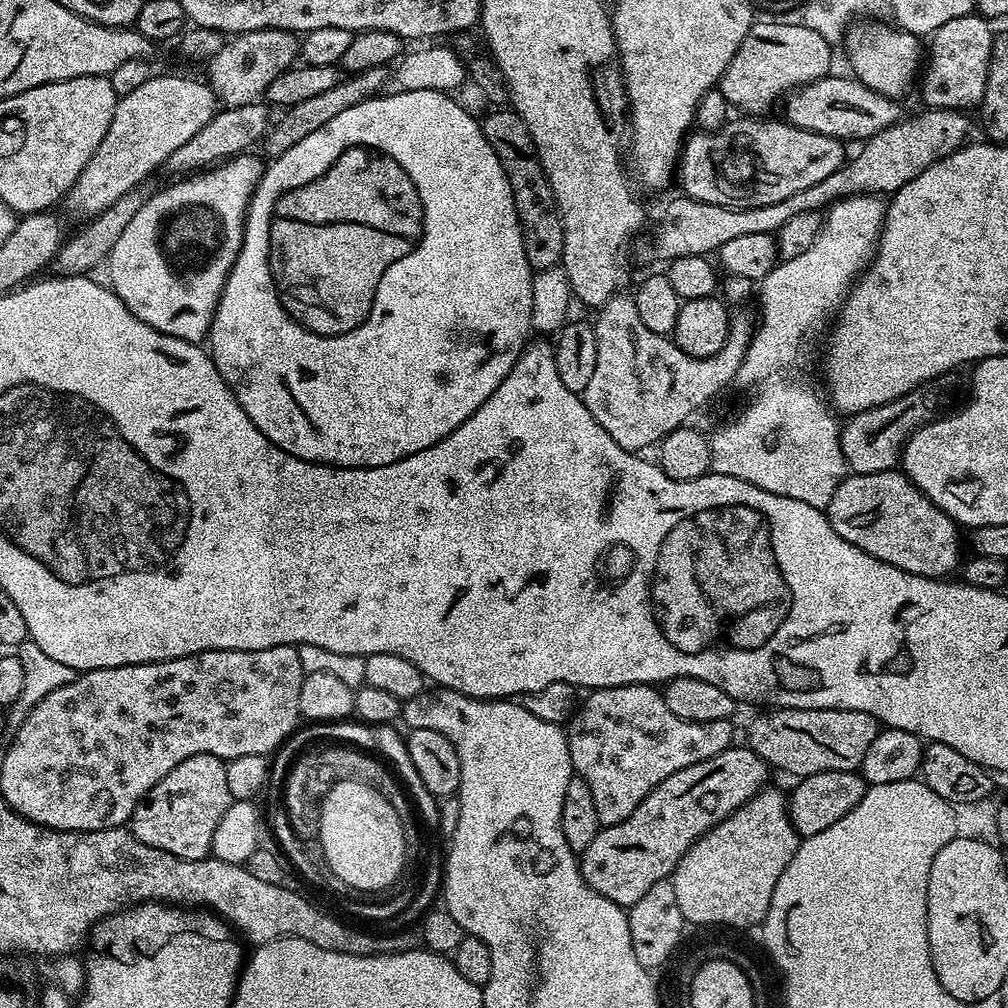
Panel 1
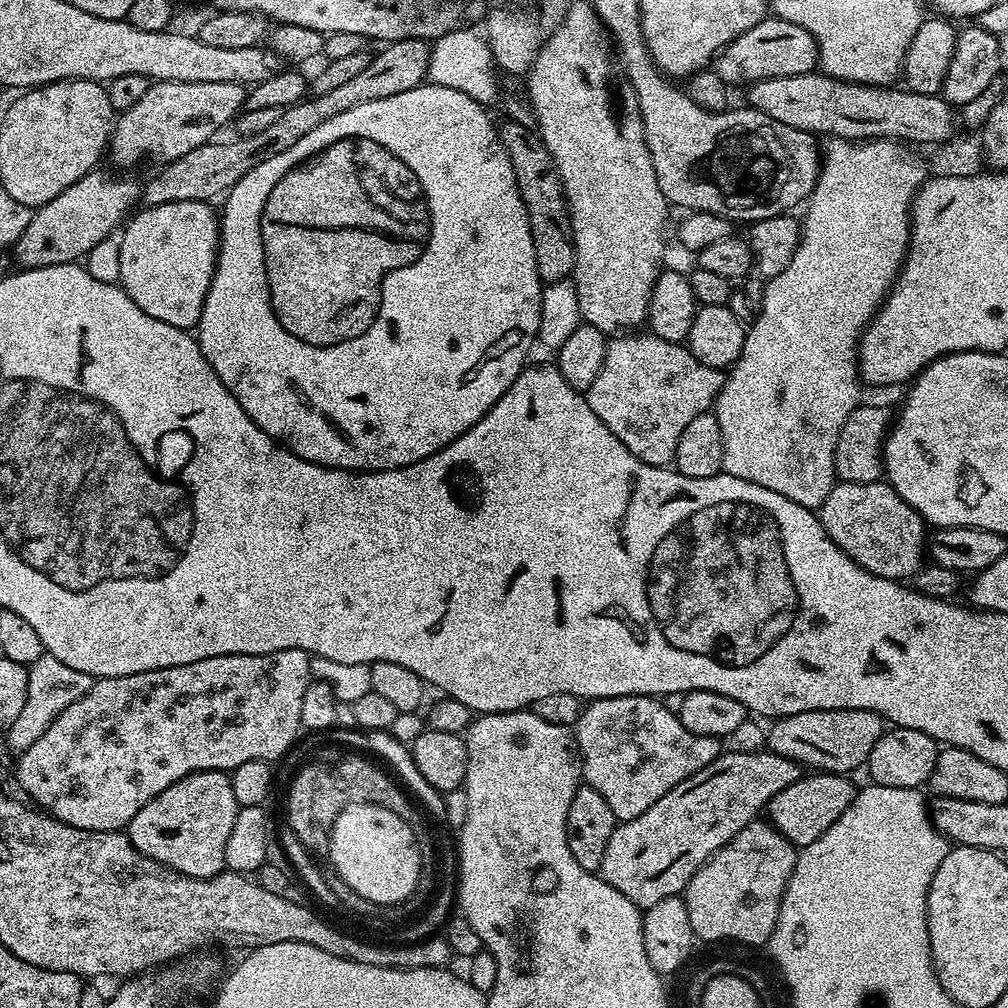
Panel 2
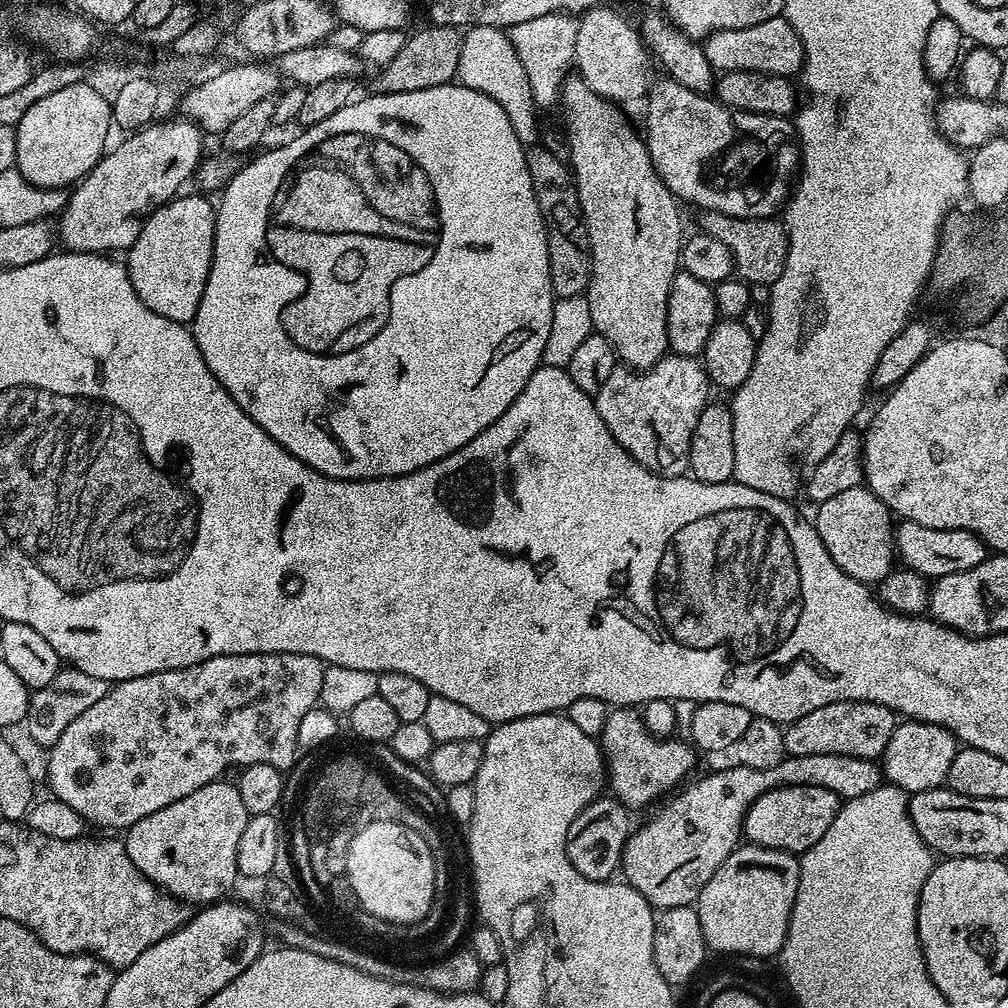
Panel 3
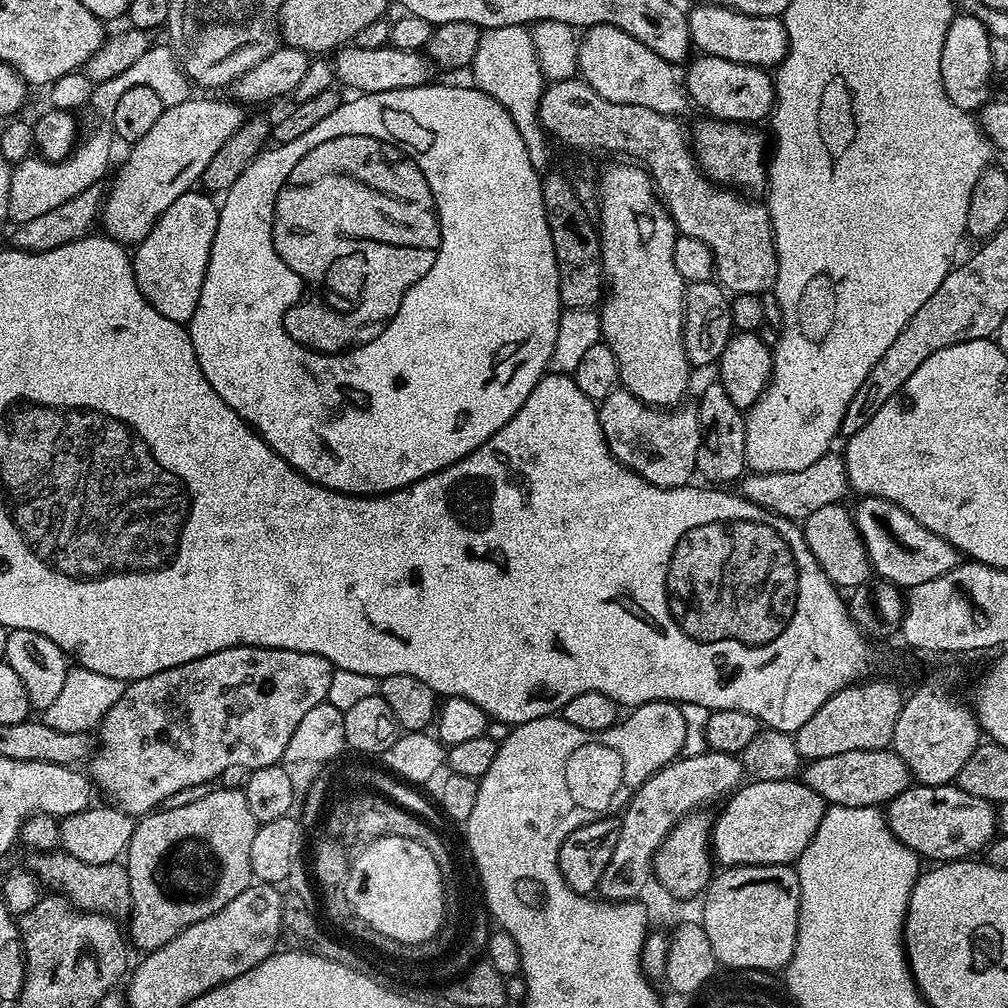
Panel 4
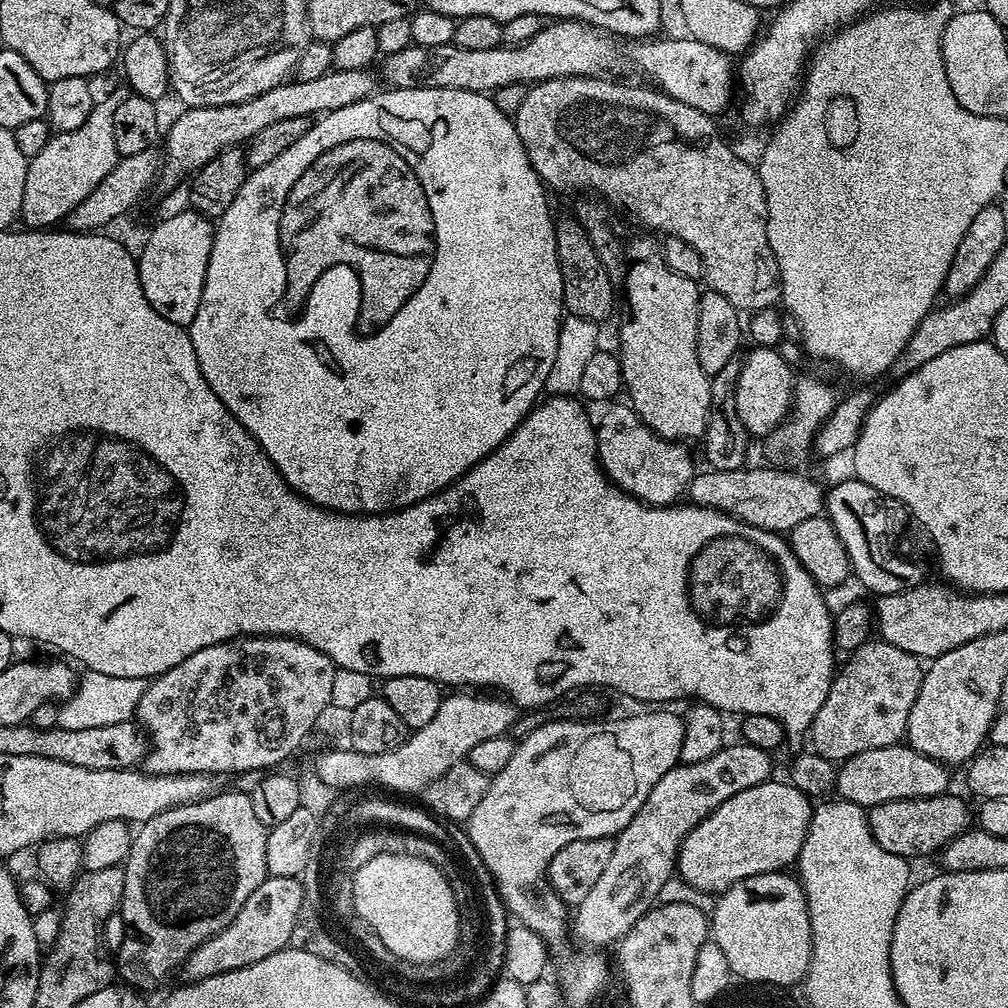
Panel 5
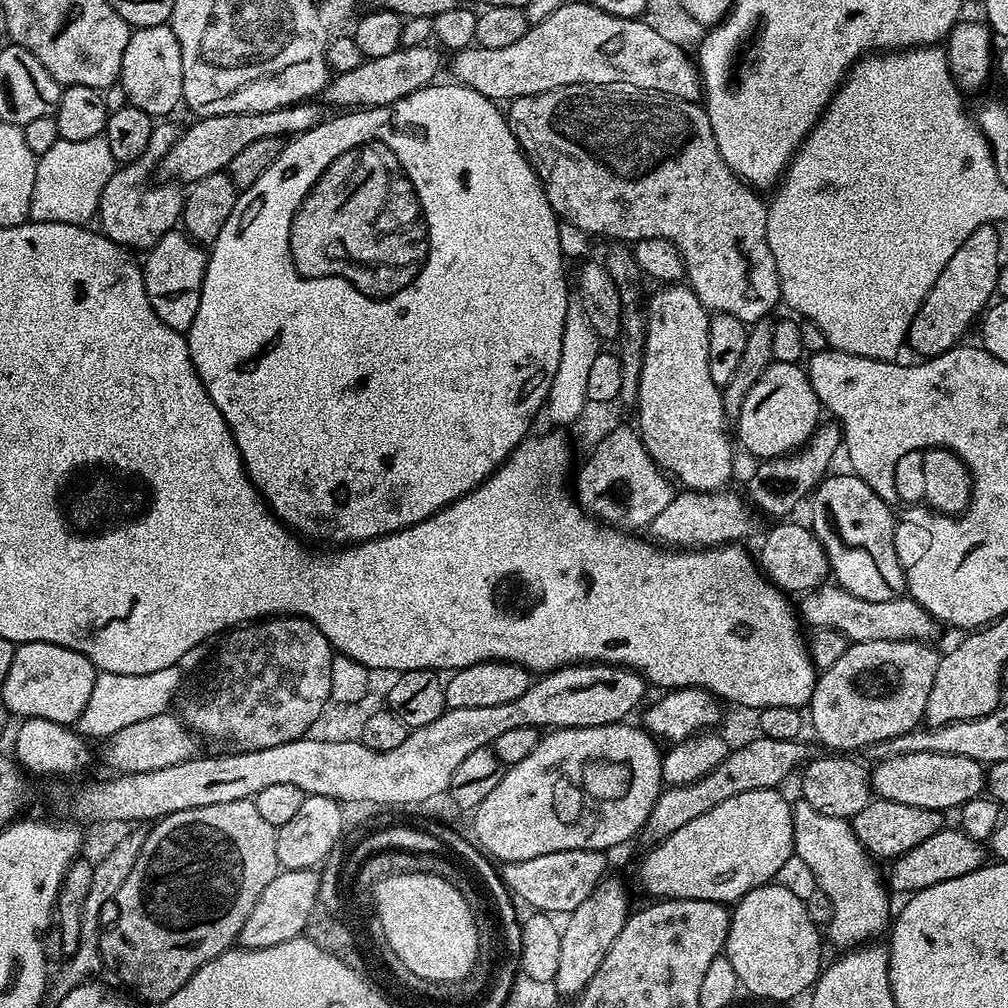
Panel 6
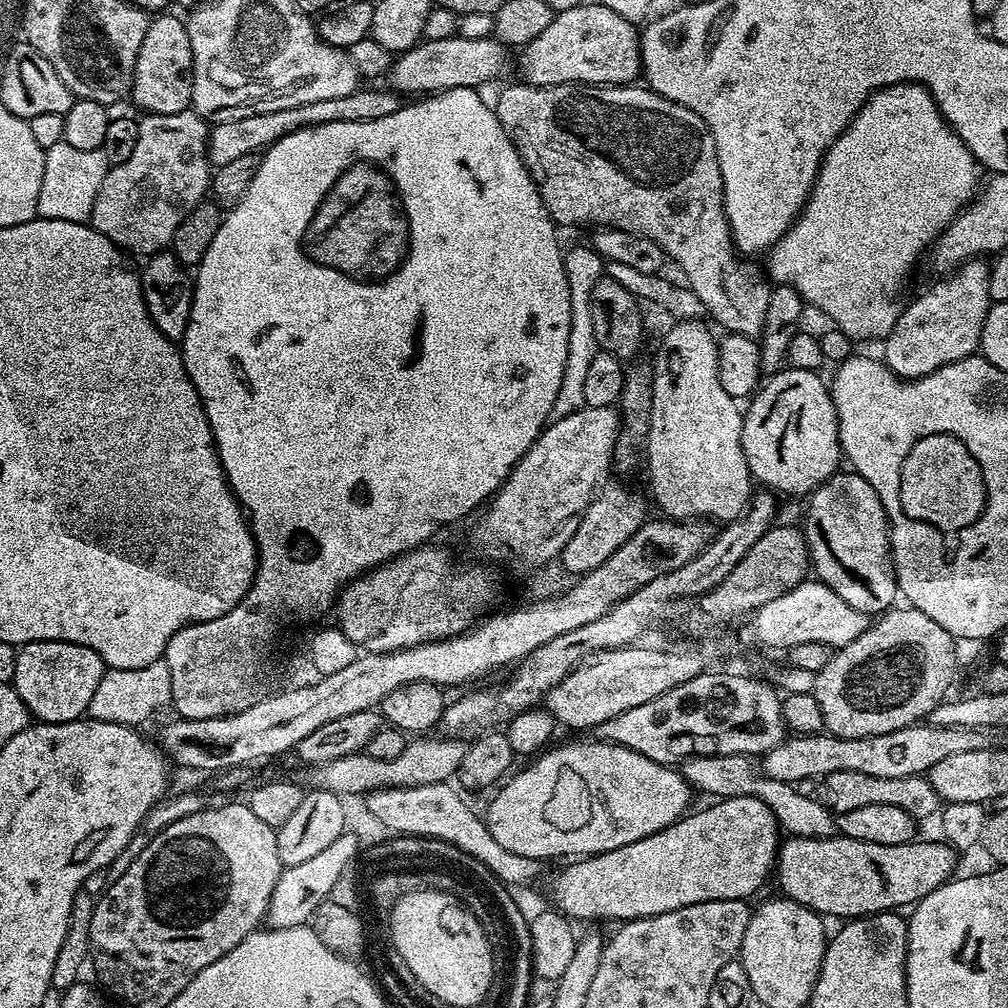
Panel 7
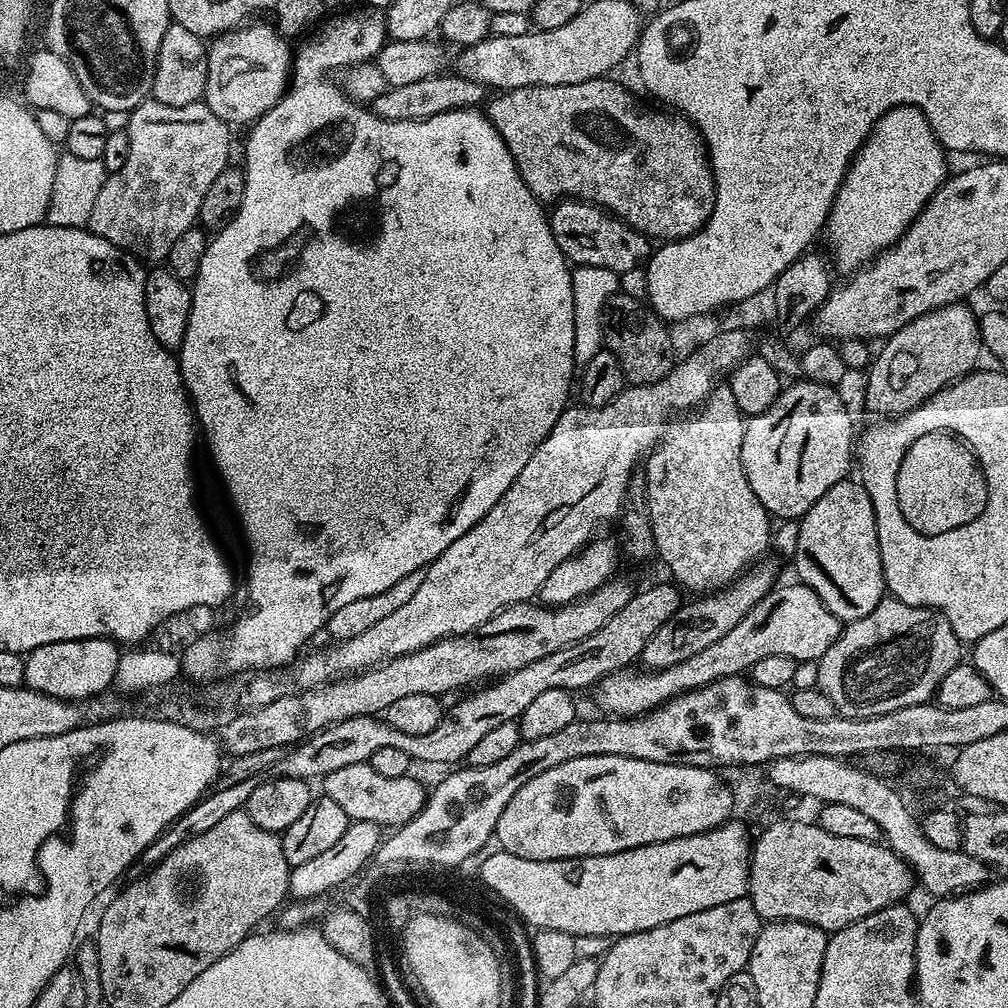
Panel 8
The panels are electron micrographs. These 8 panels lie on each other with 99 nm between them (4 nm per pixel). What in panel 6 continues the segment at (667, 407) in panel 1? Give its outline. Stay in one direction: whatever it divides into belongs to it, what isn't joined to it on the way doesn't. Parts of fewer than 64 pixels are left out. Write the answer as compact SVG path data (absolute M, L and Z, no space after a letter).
M635 427L616 428L597 442L596 449L589 454L588 461L581 466L580 477L577 480L575 477L574 480L574 492L580 506L595 519L621 530L636 530L632 528L647 529L652 520L658 518L658 514L662 514L666 506L670 506L674 495L674 484L656 465Z

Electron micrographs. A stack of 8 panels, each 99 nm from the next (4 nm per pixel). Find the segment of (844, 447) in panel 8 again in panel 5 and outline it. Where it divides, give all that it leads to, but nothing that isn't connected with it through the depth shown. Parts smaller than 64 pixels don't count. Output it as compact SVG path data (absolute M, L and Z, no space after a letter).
M753 347L753 352L748 357L743 357L740 373L736 379L736 409L738 418L742 418L742 426L748 431L749 437L766 438L776 427L783 423L789 410L792 407L792 397L794 395L794 375L792 368L784 361L784 356L776 348Z

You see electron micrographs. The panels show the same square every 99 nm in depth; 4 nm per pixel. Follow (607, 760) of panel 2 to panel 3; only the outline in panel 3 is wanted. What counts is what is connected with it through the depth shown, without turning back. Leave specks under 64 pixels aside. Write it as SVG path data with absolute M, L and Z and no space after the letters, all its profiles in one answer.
M616 706L609 712L612 713L604 720L598 743L603 753L606 784L609 789L612 787L611 795L635 810L658 799L663 792L671 793L685 779L683 776L696 760L693 745L688 742L683 744L677 738L661 738L651 732L644 725L641 713L631 707Z

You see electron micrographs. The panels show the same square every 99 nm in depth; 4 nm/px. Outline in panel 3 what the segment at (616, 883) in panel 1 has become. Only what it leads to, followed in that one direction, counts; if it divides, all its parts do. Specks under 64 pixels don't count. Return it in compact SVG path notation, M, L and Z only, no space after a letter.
M846 754L785 755L783 760L769 769L736 765L730 769L709 771L707 775L693 784L685 783L653 820L646 821L641 828L639 825L624 843L624 852L620 855L623 879L631 888L638 890L638 894L642 894L642 898L646 898L653 909L695 905L702 886L706 886L706 882L714 878L714 870L718 870L718 866L722 866L722 862L726 862L726 858L730 858L730 854L741 843L744 815L763 792L786 786L822 786L826 790L834 790L841 801L846 801L862 794L870 794L870 790L880 787L882 783L882 768L876 760L850 758Z

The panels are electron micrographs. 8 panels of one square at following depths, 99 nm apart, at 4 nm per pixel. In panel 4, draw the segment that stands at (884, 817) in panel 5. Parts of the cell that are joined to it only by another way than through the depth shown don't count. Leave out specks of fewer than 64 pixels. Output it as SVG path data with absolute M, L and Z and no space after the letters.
M955 782L943 784L937 788L925 784L909 786L886 806L886 815L888 829L892 831L894 838L898 838L898 842L914 850L917 856L925 861L932 860L928 862L969 859L973 854L983 853L998 835L996 808L993 801L974 798L974 794L966 794L966 790L962 790Z

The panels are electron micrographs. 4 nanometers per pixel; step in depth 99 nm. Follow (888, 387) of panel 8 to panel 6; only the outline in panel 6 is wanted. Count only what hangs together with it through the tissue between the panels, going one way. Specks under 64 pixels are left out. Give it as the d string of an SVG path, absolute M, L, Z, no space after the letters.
M991 224L978 226L978 230L974 230L962 246L958 246L958 254L946 262L942 274L938 274L938 282L930 286L930 294L926 294L918 314L914 314L914 322L908 327L906 344L917 352L917 357L937 356L957 347L963 341L960 339L967 334L968 327L981 319L982 313L997 295L996 283L1002 263L998 229Z

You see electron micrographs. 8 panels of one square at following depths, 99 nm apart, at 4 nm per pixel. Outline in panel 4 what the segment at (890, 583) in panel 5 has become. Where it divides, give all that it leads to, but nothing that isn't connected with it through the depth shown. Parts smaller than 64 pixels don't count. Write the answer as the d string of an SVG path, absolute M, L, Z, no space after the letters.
M860 496L854 507L856 529L864 540L868 552L868 562L873 573L881 580L888 580L901 590L922 586L946 570L954 570L962 563L962 557L946 538L926 530L902 506L877 496Z

